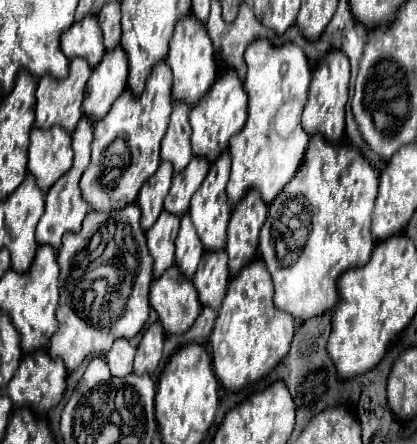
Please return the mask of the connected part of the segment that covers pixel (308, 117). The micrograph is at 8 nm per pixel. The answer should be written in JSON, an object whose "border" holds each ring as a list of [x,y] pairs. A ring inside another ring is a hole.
{"border":[[[330,50],[314,68],[312,82],[308,88],[308,104],[302,112],[302,128],[308,134],[322,134],[328,142],[340,142],[344,134],[344,106],[348,100],[348,80],[350,80],[350,64],[344,52]]]}

